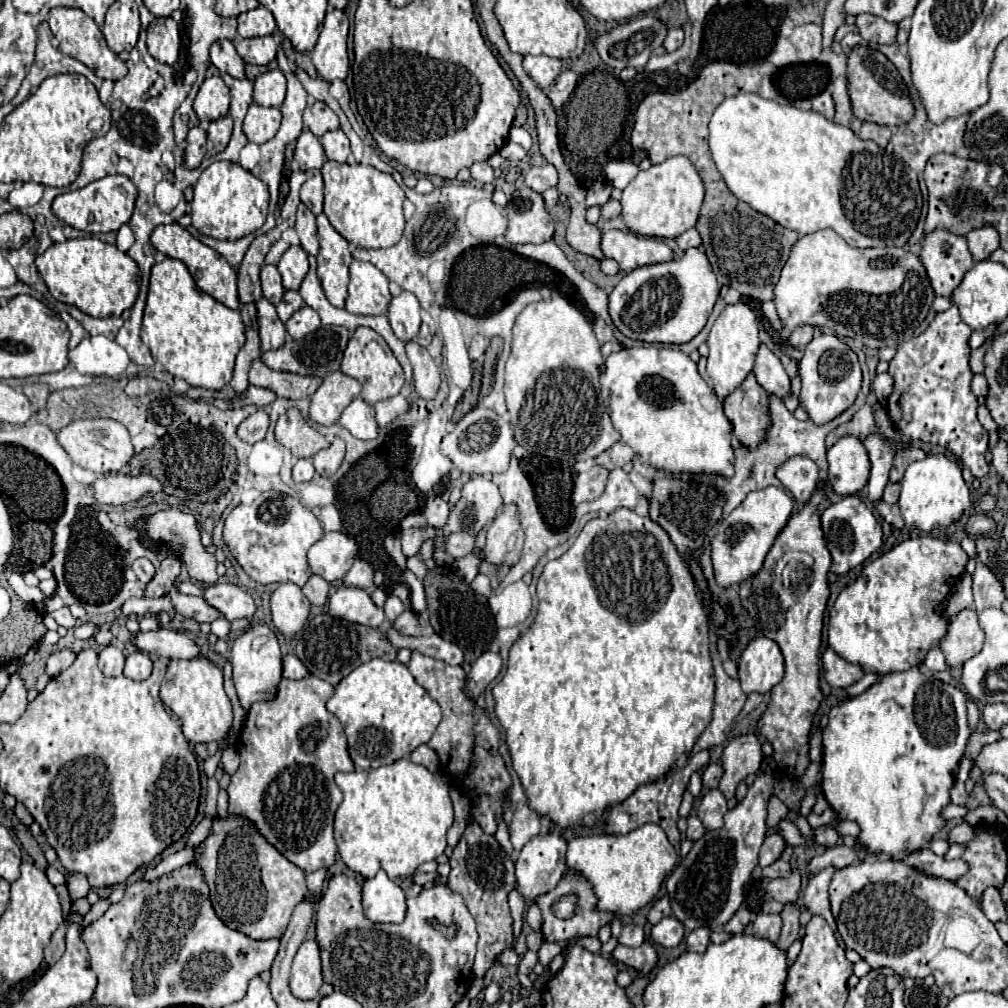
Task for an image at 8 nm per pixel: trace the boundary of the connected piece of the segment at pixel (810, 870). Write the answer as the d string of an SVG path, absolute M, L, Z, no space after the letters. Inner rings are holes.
M836 845L836 847L828 847L822 855L816 855L808 867L806 867L806 877L814 877L820 869L826 867L836 867L836 869L844 869L848 865L852 865L856 861L856 851L848 849L846 845Z

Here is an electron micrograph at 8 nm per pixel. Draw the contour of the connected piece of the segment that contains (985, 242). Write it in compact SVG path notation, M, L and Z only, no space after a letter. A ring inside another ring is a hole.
M982 227L982 229L970 231L966 239L968 239L968 247L974 261L988 259L1000 247L1000 237L994 227Z

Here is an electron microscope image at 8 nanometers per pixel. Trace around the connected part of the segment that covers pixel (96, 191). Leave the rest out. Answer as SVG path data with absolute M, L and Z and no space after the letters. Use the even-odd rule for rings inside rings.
M108 175L104 179L92 181L90 185L76 189L76 191L66 191L58 195L52 201L52 213L68 223L74 229L86 231L86 233L108 233L108 231L118 231L124 223L130 221L130 215L134 211L134 201L136 201L136 187L126 175Z

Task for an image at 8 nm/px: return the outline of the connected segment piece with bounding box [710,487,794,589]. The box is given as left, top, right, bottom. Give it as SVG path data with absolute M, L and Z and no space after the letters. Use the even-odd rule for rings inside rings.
M766 487L762 491L752 491L746 499L722 519L716 527L716 533L710 541L712 547L712 565L714 565L714 579L718 587L734 587L746 581L748 577L756 575L762 569L766 553L774 545L778 533L784 529L792 515L794 503L780 487Z

